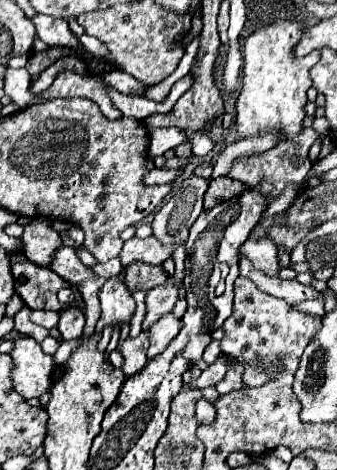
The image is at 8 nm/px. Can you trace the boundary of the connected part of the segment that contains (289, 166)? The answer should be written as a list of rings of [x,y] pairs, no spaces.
[[[305,128],[305,130],[301,130],[299,136],[295,136],[293,140],[285,140],[285,142],[277,144],[273,150],[267,150],[263,154],[237,158],[231,166],[231,170],[227,172],[227,176],[233,180],[243,182],[245,186],[263,188],[265,194],[269,194],[269,200],[275,200],[287,184],[303,184],[303,180],[307,178],[309,168],[313,166],[307,152],[309,152],[309,148],[315,140],[317,140],[317,132],[313,128]]]

